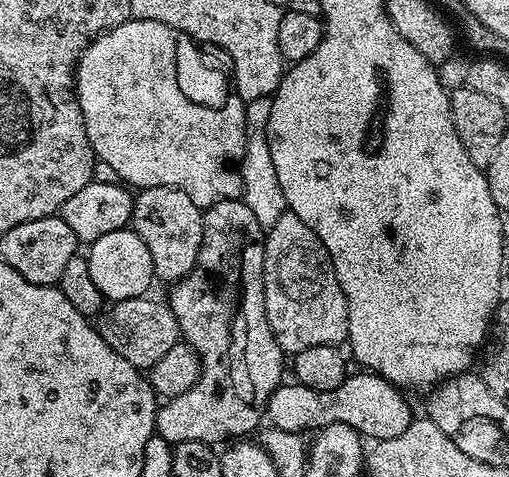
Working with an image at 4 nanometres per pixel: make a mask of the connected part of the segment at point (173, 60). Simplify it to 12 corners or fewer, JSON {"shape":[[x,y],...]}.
{"shape":[[127,20],[77,61],[93,156],[137,191],[242,196],[246,102]]}

